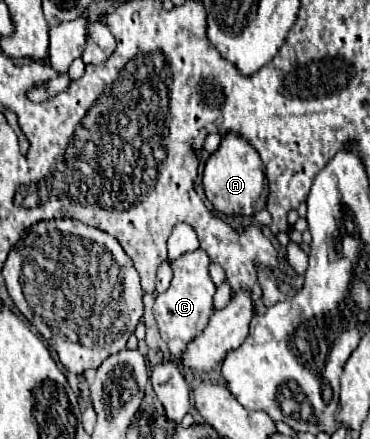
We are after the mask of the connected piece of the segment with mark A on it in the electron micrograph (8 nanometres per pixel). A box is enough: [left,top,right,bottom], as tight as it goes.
[202,134,268,216]

